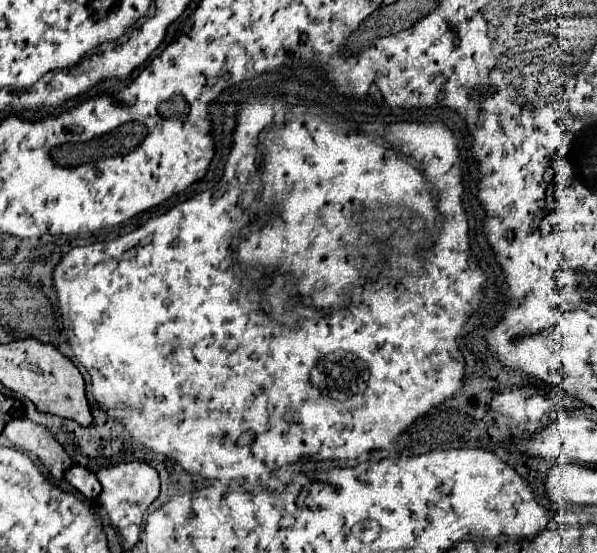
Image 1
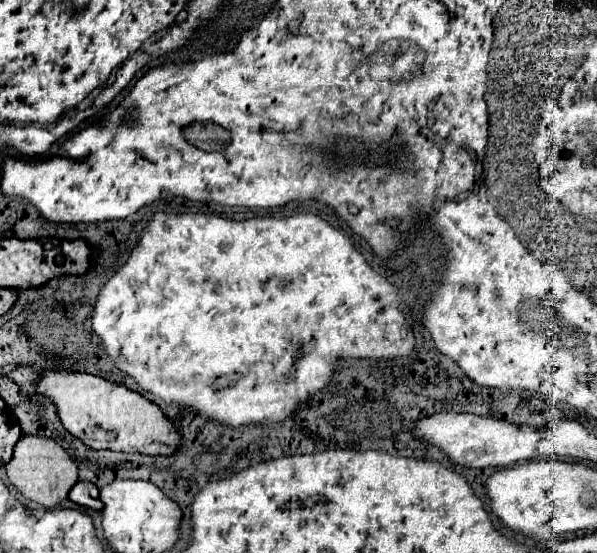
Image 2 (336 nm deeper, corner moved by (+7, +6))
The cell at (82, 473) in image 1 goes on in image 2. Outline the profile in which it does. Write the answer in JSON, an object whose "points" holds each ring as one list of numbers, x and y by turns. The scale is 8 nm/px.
{"points":[[77,482,71,492,69,492,69,500,79,504,79,506,87,506,93,510,101,510,101,500,99,500,99,488,91,482]]}

